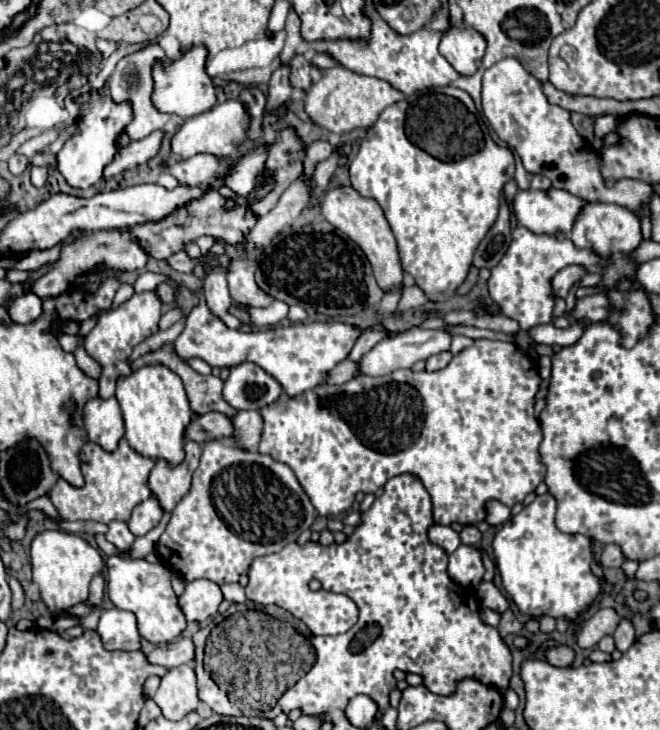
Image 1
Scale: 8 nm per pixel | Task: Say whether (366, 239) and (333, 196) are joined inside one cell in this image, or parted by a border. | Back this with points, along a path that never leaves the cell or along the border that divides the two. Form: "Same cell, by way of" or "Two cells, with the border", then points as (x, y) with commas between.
Same cell, by way of (362, 232), (343, 196)

